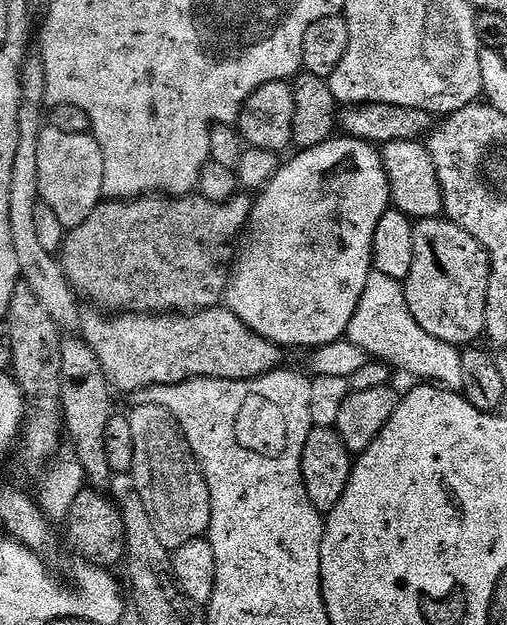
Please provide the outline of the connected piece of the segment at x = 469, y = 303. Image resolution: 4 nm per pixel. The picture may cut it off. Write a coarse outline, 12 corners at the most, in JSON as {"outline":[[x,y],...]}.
{"outline":[[446,217],[420,219],[409,313],[437,341],[483,339],[491,259]]}

